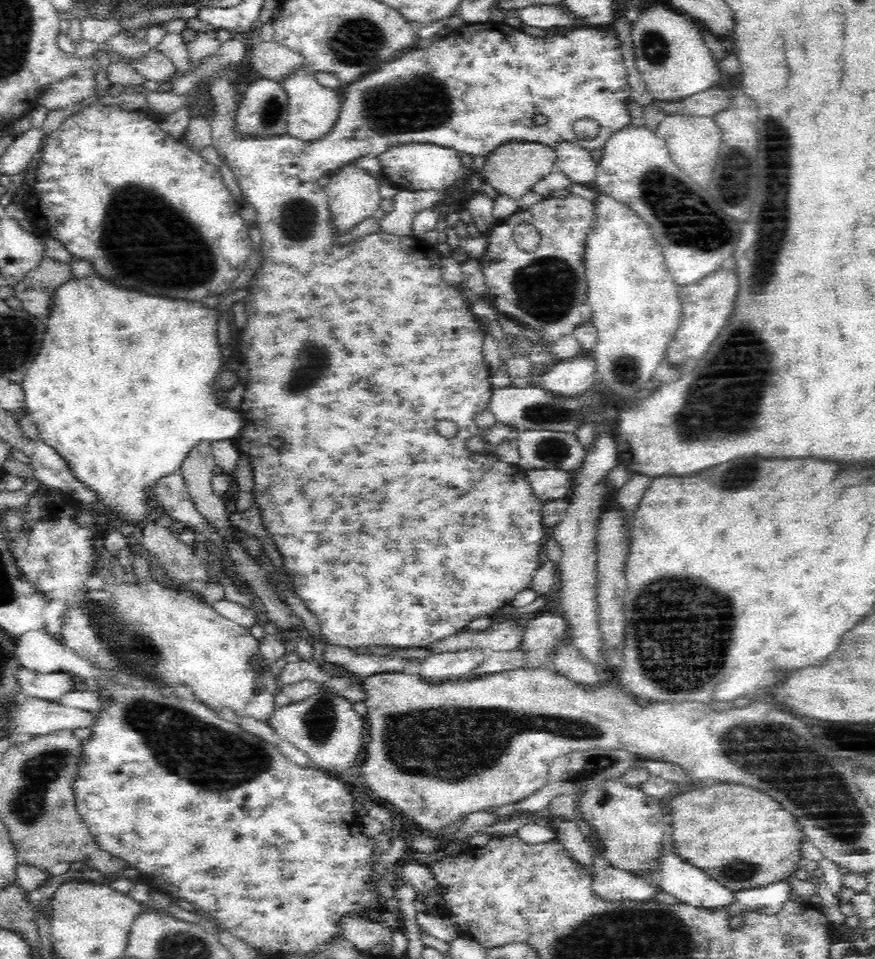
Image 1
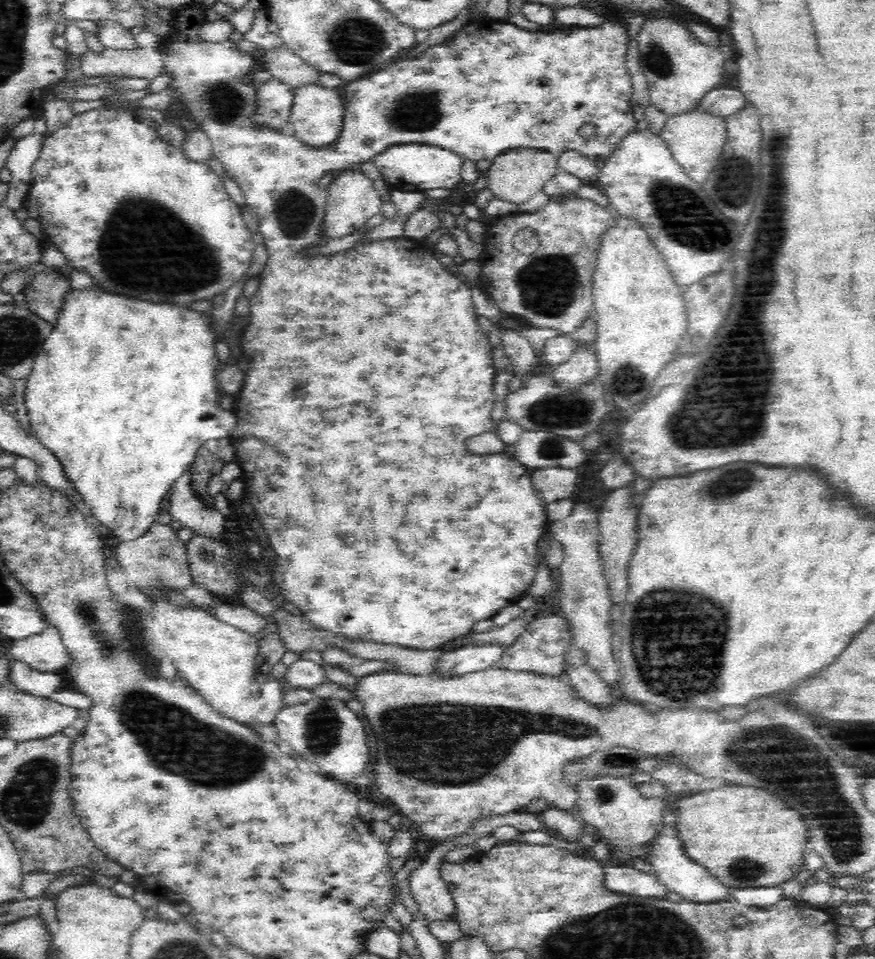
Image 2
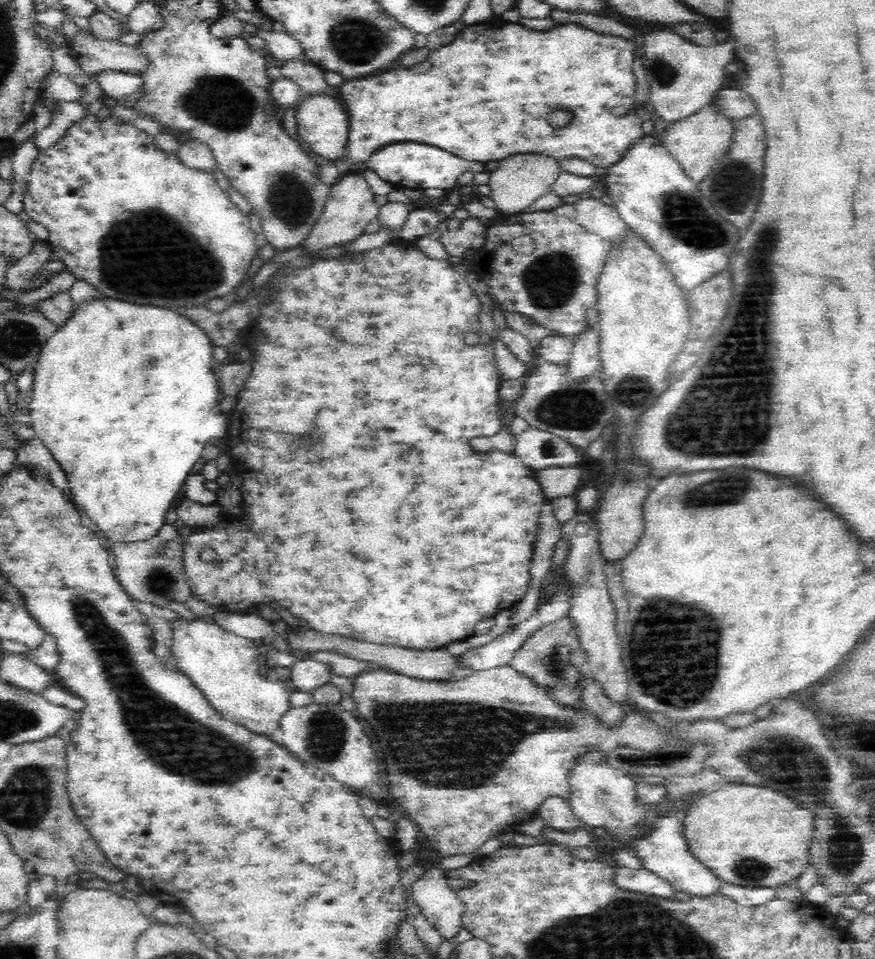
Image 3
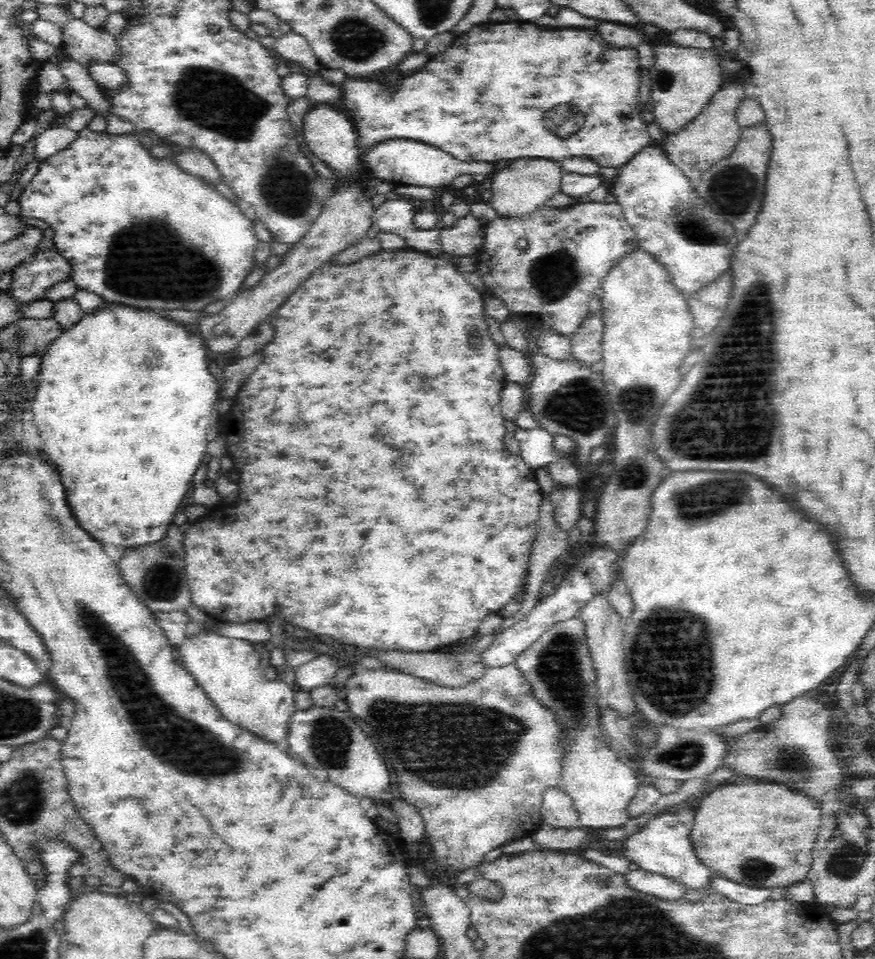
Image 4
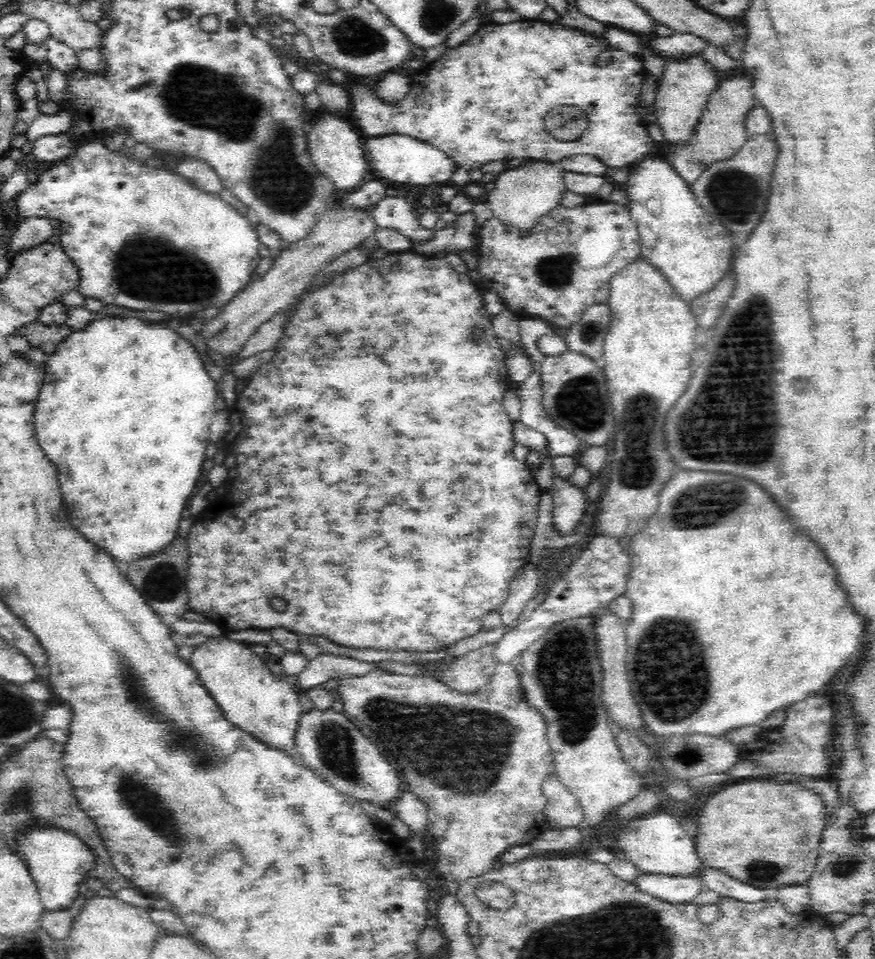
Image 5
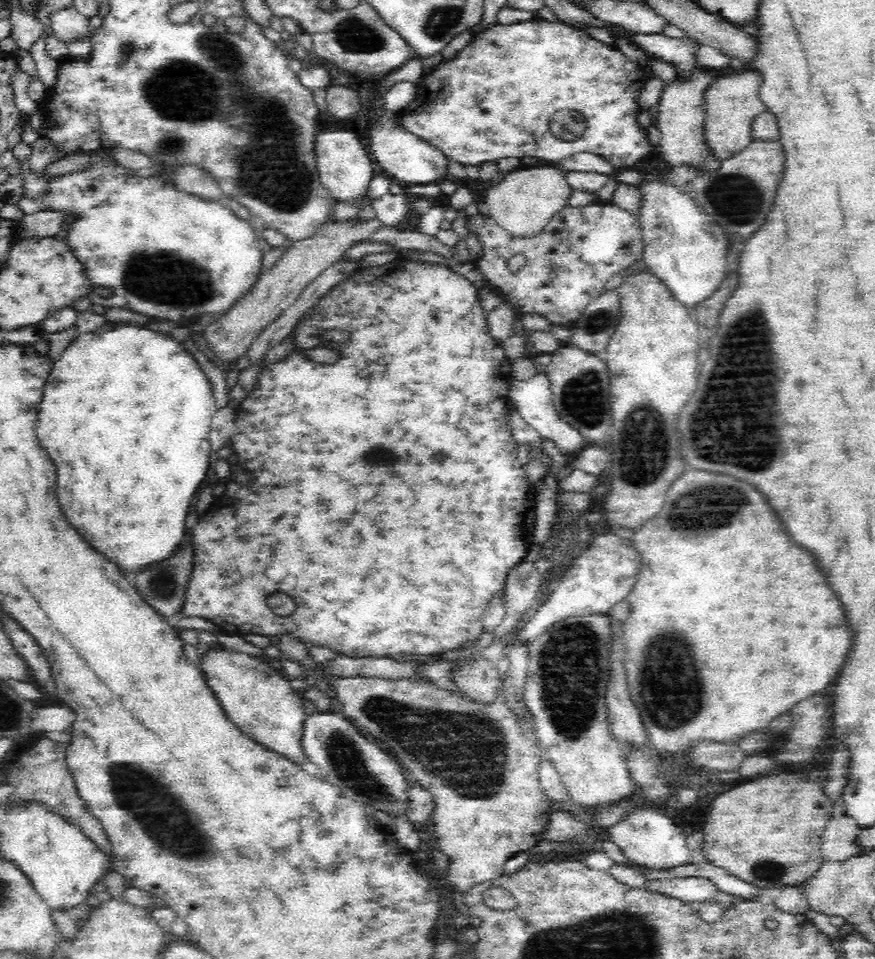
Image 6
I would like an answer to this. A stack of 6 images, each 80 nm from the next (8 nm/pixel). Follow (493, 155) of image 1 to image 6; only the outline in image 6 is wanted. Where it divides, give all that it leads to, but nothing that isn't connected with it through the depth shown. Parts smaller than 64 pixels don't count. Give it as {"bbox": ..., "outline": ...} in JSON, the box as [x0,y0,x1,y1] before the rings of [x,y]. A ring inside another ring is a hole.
{"bbox":[485,163,573,237],"outline":[[[547,163],[508,171],[502,181],[486,193],[485,203],[490,207],[490,216],[512,235],[531,237],[538,234],[556,211],[568,205],[573,191],[567,183],[565,171]]]}

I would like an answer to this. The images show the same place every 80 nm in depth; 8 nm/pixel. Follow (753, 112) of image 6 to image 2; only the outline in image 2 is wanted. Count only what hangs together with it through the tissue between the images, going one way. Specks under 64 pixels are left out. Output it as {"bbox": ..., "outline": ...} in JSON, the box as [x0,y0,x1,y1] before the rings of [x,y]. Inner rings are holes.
{"bbox":[658,109,725,186],"outline":[[[699,109],[690,110],[669,116],[658,135],[669,145],[671,154],[675,161],[684,168],[684,172],[698,185],[703,186],[708,180],[708,175],[715,168],[725,143],[723,117],[706,114]]]}

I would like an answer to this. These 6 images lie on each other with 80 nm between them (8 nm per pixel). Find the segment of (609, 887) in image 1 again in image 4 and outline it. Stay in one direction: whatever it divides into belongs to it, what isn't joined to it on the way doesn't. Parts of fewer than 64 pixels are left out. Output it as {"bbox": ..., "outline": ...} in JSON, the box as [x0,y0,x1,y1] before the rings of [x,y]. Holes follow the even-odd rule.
{"bbox":[624,868,687,902],"outline":[[[638,868],[637,870],[626,871],[624,881],[626,886],[637,892],[656,896],[661,900],[674,902],[674,900],[684,899],[687,893],[682,885],[678,885],[676,881],[668,879],[660,874],[648,872]]]}

